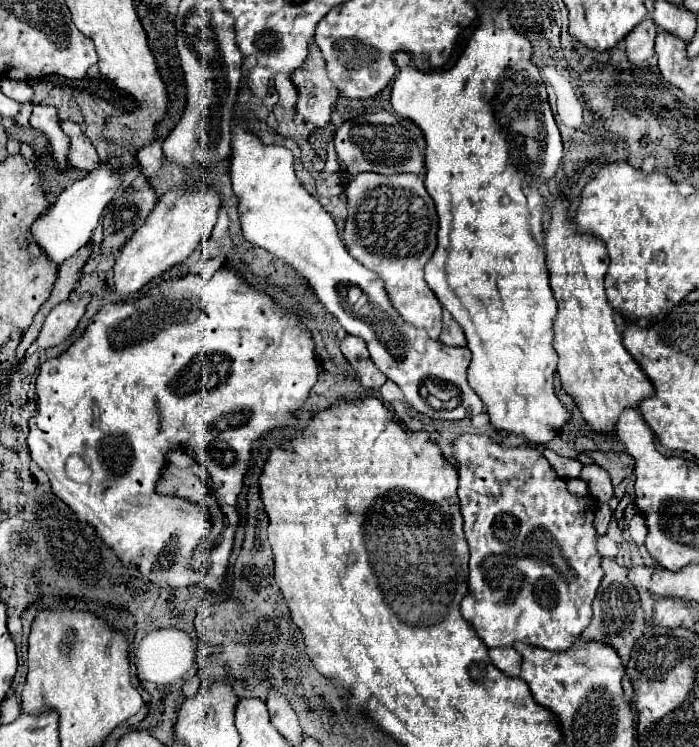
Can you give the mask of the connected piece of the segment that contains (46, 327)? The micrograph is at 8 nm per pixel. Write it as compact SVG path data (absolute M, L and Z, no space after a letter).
M82 295L76 301L64 301L60 305L56 305L50 315L46 317L40 335L36 339L36 349L38 353L52 349L56 345L60 345L62 341L66 341L66 337L70 337L70 333L76 329L78 321L84 315L84 309L90 301L90 295Z

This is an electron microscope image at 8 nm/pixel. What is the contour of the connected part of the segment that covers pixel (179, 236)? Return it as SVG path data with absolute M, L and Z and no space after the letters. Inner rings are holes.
M174 189L160 197L158 205L148 215L144 227L136 231L132 241L128 241L116 263L114 263L114 291L122 297L138 297L154 279L164 277L168 271L184 263L184 259L210 235L216 225L220 209L220 197L212 189L184 191Z

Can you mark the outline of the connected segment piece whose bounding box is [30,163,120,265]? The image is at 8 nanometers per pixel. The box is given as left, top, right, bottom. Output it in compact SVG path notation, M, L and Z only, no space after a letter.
M100 163L100 167L96 167L92 173L88 173L88 177L66 187L60 193L58 201L50 207L50 211L46 211L40 219L36 219L36 223L32 223L30 233L36 241L36 245L40 245L42 253L46 255L46 259L52 265L60 265L62 261L72 257L80 247L90 243L92 233L94 233L106 205L118 191L118 185L120 185L120 175L114 169L108 169L104 163Z

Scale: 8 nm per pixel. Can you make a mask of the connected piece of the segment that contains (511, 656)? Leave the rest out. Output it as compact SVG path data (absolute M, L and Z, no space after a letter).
M496 647L496 649L490 649L488 655L500 671L504 671L510 677L518 677L522 659L514 647Z

